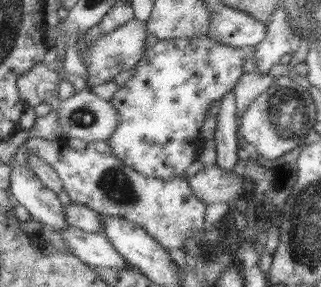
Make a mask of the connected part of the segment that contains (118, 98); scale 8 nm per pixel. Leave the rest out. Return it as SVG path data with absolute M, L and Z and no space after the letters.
M210 37L159 40L142 55L129 80L118 87L111 99L111 104L119 112L119 125L115 133L107 139L111 146L110 151L145 176L161 179L183 177L203 146L200 128L211 105L221 101L229 90L233 90L235 83L244 73L243 63L249 61L253 53L253 48L236 49L216 43Z

